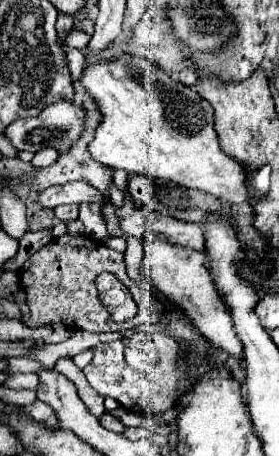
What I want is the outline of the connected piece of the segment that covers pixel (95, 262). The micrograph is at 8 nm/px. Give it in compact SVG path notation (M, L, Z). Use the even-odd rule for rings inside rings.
M85 235L61 236L45 244L41 250L31 254L23 268L19 270L21 288L27 294L27 306L31 310L31 318L27 320L27 326L43 326L43 324L65 324L67 328L75 330L87 330L87 332L119 332L125 328L135 328L143 322L157 322L159 320L159 296L151 296L149 290L141 288L127 276L123 254L105 246L103 242L91 240ZM111 270L117 274L117 278L131 290L135 304L137 304L137 316L127 322L113 322L109 312L103 308L103 304L97 298L95 278Z

